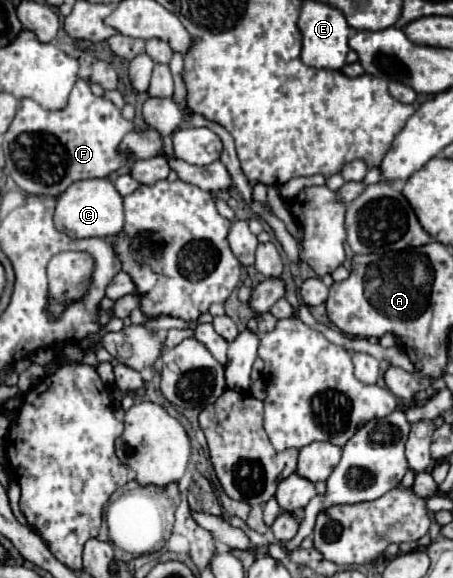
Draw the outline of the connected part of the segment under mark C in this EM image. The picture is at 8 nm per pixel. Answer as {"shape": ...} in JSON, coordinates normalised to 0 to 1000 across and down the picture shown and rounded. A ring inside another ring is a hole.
{"shape":[[[241,308],[174,311],[157,318],[130,343],[121,363],[121,394],[157,412],[236,412],[272,398],[272,339],[254,329]]]}

